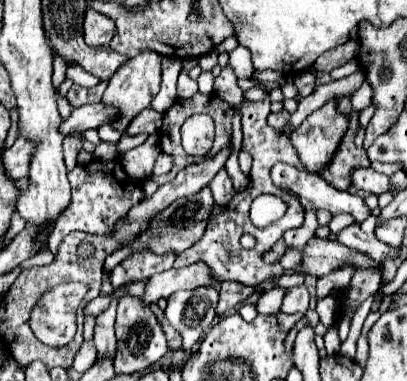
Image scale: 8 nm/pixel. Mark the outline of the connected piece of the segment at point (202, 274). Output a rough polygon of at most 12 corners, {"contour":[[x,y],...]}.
{"contour":[[205,264],[149,278],[141,300],[151,306],[177,290],[215,284]]}

